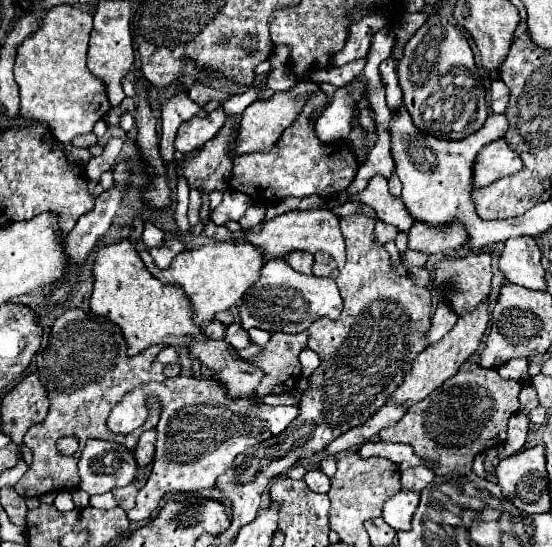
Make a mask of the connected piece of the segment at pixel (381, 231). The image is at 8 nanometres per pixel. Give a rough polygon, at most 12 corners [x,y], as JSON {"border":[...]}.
{"border":[[374,217],[374,243],[384,247],[400,233]]}

